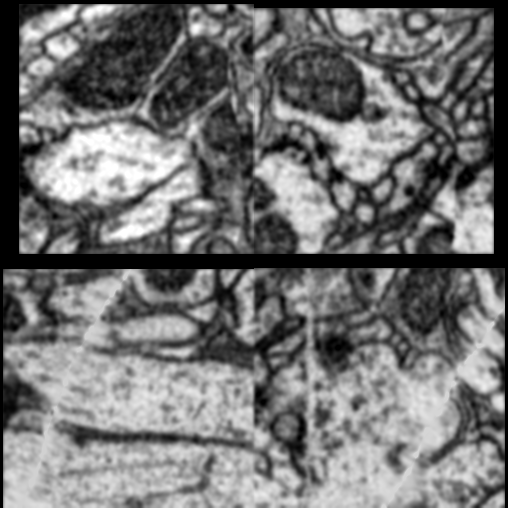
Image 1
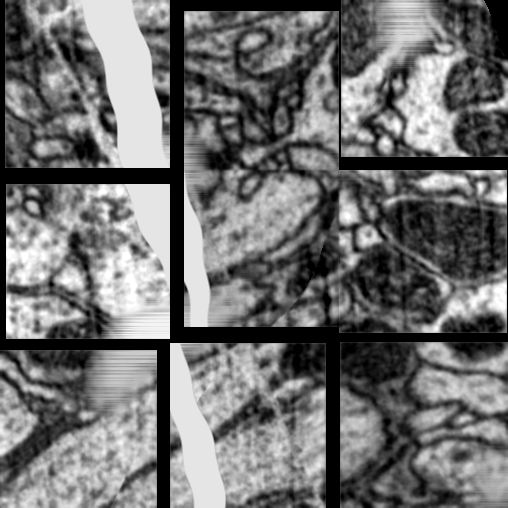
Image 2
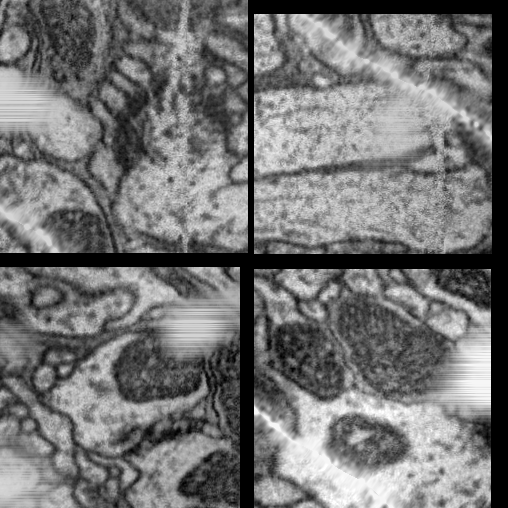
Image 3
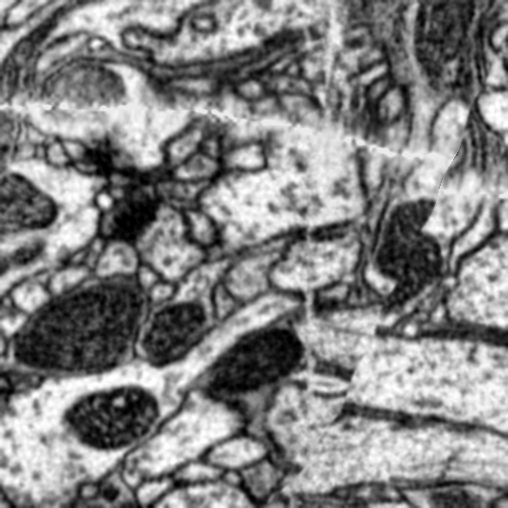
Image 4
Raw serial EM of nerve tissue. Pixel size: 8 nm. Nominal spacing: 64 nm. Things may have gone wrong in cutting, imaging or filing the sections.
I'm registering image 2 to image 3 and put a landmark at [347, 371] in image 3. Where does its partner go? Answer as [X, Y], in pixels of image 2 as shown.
[430, 279]

